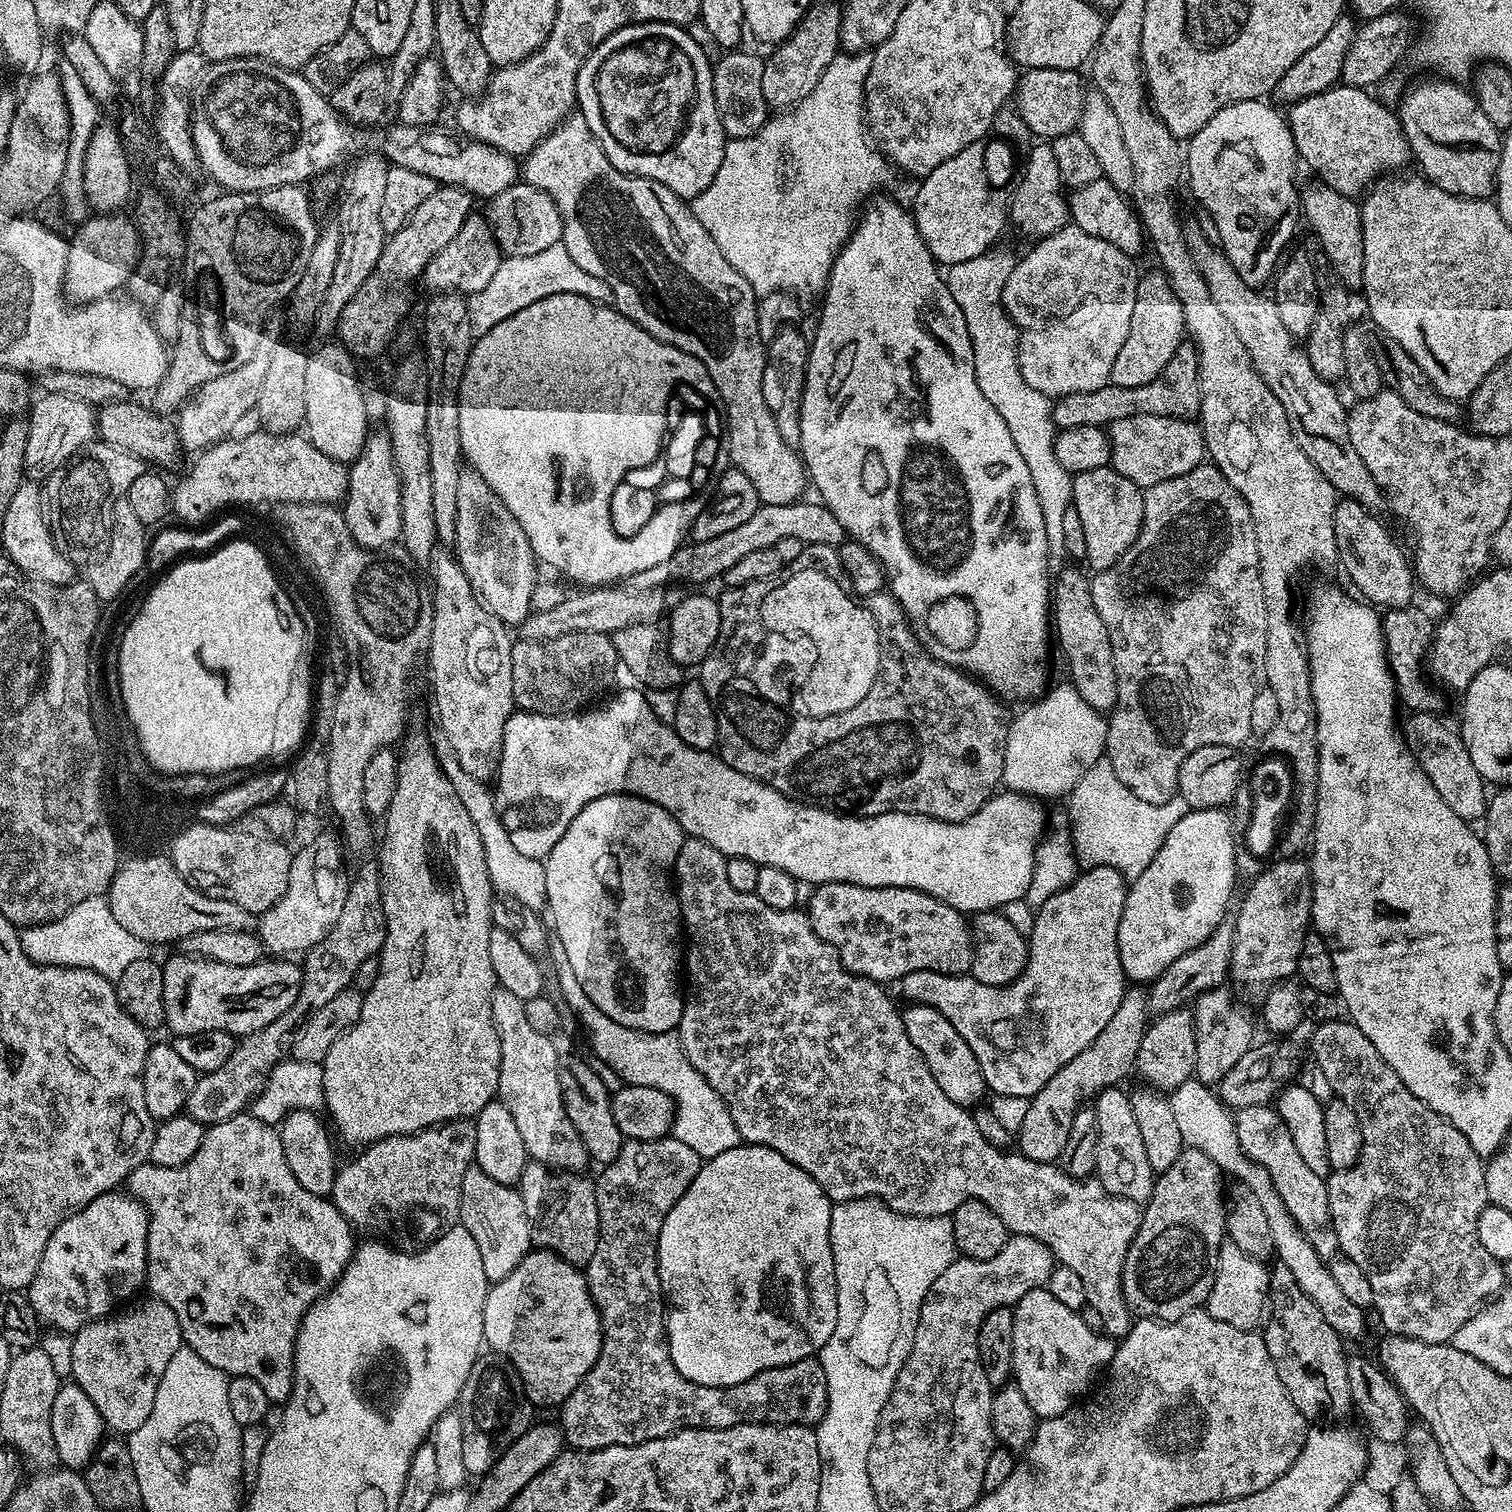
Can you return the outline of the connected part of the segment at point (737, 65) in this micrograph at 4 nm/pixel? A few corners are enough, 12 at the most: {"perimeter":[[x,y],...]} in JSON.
{"perimeter":[[725,51],[712,65],[714,102],[728,140],[770,119],[764,60]]}

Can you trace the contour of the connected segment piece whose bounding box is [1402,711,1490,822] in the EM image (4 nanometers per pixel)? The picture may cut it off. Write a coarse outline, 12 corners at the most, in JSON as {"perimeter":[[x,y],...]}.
{"perimeter":[[1431,712],[1403,721],[1404,743],[1442,802],[1469,822],[1486,782],[1459,731]]}

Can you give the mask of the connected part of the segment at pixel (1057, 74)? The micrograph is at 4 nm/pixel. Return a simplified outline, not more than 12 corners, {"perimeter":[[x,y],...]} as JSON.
{"perimeter":[[1030,68],[1014,109],[1033,137],[1077,131],[1086,87],[1076,70]]}

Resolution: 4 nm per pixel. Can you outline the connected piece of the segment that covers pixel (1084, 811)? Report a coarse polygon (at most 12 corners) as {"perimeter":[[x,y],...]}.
{"perimeter":[[1107,758],[1066,797],[1081,869],[1131,882],[1190,811],[1126,790]]}

